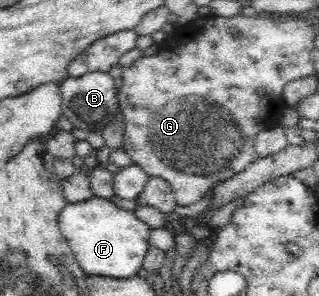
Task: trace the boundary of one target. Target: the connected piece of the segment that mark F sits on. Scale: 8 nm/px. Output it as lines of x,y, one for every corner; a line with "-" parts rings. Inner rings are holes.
93,196
83,202
66,203
57,216
57,222
79,266
89,276
134,277
150,247
151,227
133,211
116,207
106,198

